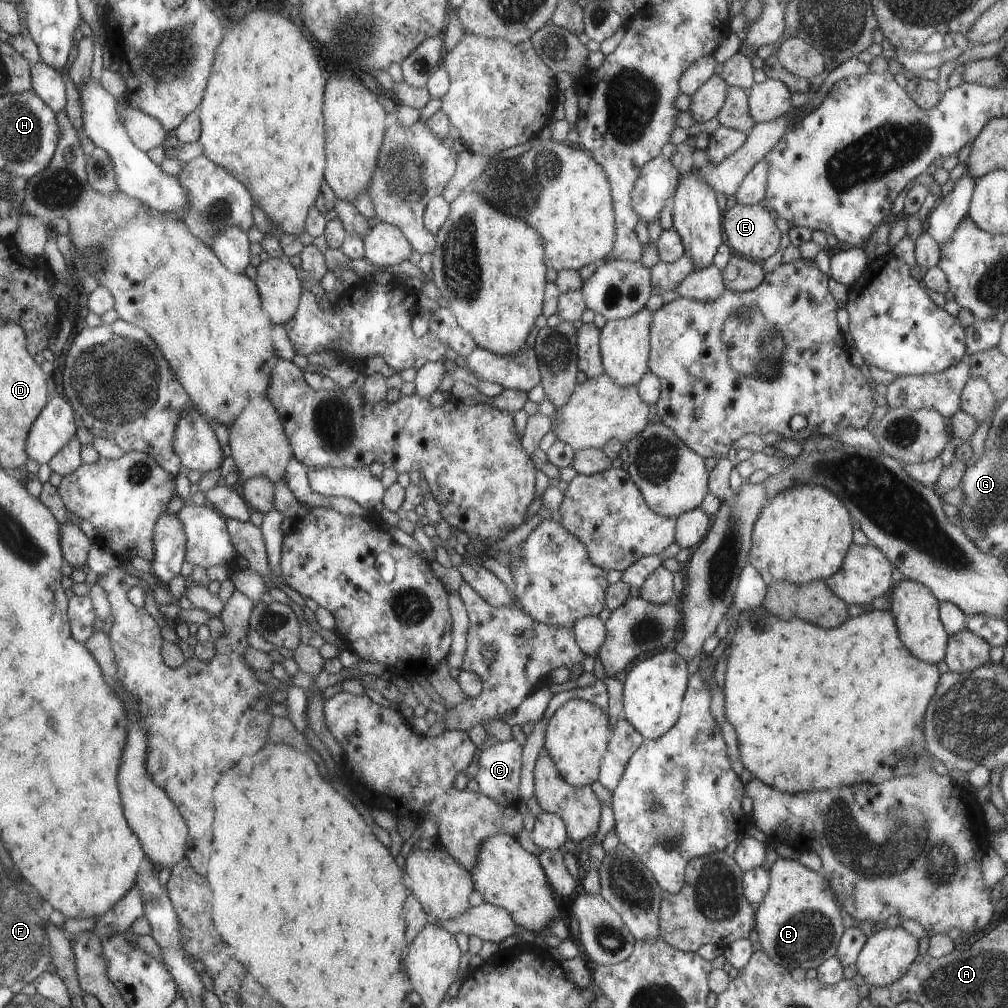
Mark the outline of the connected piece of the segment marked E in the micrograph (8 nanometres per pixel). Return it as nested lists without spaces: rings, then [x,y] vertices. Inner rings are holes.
[[[735,203],[722,218],[722,234],[733,254],[765,260],[779,246],[779,230],[765,208]]]

